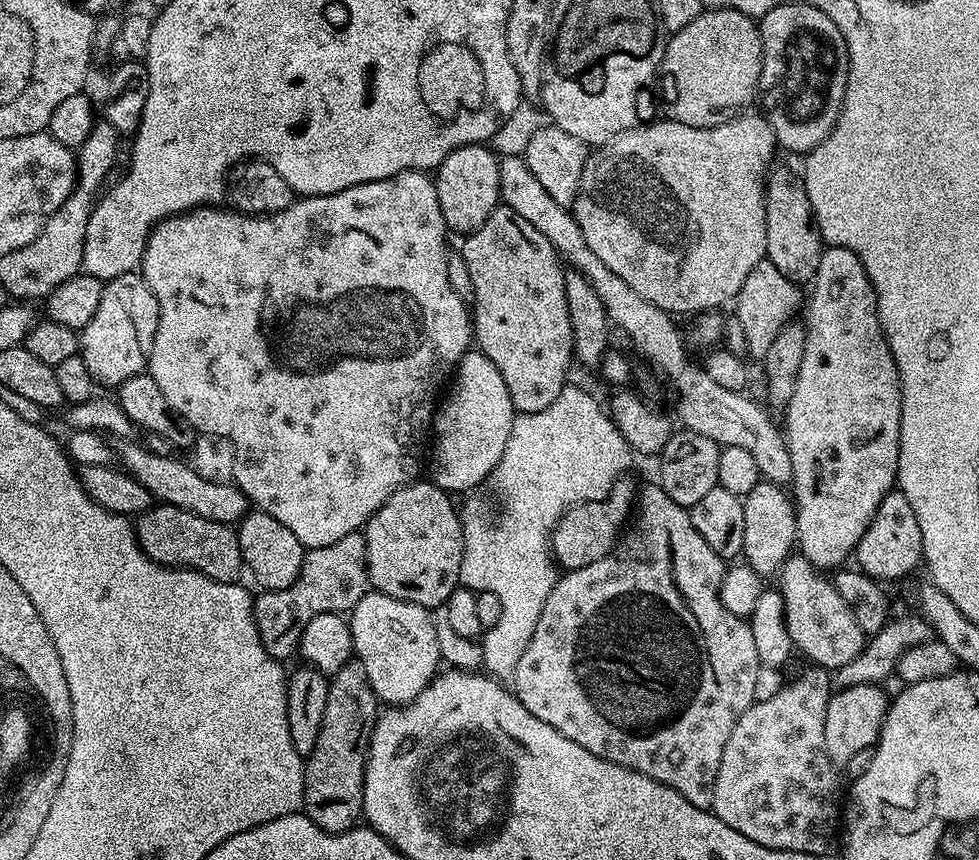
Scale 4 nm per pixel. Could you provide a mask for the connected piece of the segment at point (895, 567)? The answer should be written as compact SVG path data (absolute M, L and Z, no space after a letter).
M898 490L888 492L886 498L882 498L866 534L862 534L862 538L856 543L854 560L857 560L855 563L859 571L881 582L900 580L907 572L921 567L923 559L924 547L922 529L918 527L918 514L914 514L906 494Z

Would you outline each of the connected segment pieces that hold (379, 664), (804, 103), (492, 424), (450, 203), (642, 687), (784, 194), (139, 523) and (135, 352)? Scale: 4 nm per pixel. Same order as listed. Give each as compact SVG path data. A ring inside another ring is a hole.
M369 590L353 606L347 621L355 659L366 670L366 678L381 705L411 704L437 675L442 664L436 633L437 617L429 609Z
M785 2L782 6L774 6L774 10L770 10L765 16L759 17L758 27L762 42L762 70L760 71L758 100L759 103L764 103L763 115L772 127L772 133L776 135L777 145L783 151L785 148L788 152L800 152L799 154L812 152L830 134L830 130L836 125L836 119L842 110L842 102L846 94L846 82L848 81L848 43L846 38L842 38L842 30L838 30L838 26L834 26L832 19L826 14L822 14L822 10L818 10L814 6L806 6L803 2L796 2L796 4Z
M482 351L465 352L451 380L448 397L439 401L434 413L430 460L436 465L432 468L431 479L443 492L457 494L478 487L491 477L502 458L502 450L506 450L514 409L506 382L502 382L502 374L498 374L498 366Z
M467 144L451 152L434 172L434 183L438 190L438 206L442 206L445 229L452 228L459 234L473 232L490 218L490 214L501 203L500 199L500 160L484 144Z
M652 482L652 484L646 485L641 492L639 489L634 500L634 519L627 531L617 539L612 551L598 562L590 562L590 566L565 571L550 590L550 598L546 598L546 606L542 606L542 614L538 618L534 638L530 638L530 646L526 646L526 650L522 650L522 658L518 658L518 666L510 678L511 687L522 702L522 706L526 706L526 710L530 710L530 714L534 714L534 718L542 718L542 722L546 722L546 726L554 726L554 730L558 730L558 734L562 734L566 738L570 738L570 742L578 742L578 746L582 746L582 750L590 750L590 754L594 754L598 758L646 774L657 780L659 784L670 786L670 790L678 790L678 794L682 794L682 798L686 798L686 802L699 808L711 809L714 798L714 782L718 778L718 766L722 766L722 750L726 750L726 742L730 739L734 726L738 726L738 718L742 718L742 714L746 714L746 710L758 696L756 683L760 680L762 667L757 647L754 646L749 621L735 616L726 606L722 605L720 608L720 644L716 648L710 648L712 662L660 662L660 658L640 658L640 634L628 634L630 624L626 624L626 608L610 608L610 600L612 600L612 596L720 596L725 587L724 564L726 564L725 557L714 554L714 550L710 550L706 538L702 538L702 534L698 534L698 530L694 530L694 522L689 509L678 506L678 502L674 502L674 498L670 498L662 491L659 483Z
M773 167L764 181L764 205L766 206L766 259L774 266L778 266L778 270L782 270L782 274L786 274L788 280L801 286L811 285L818 274L818 262L822 262L826 245L820 239L820 232L812 218L810 194L806 194L803 179L797 173L795 176L788 168Z
M156 502L135 517L134 527L140 549L155 564L165 564L167 568L192 568L206 574L206 578L214 578L214 582L227 584L235 584L241 579L240 575L245 575L242 550L233 525L202 518L173 504Z
M133 270L107 281L102 290L102 302L94 310L94 318L79 329L78 355L86 362L90 378L97 386L104 384L112 390L119 389L126 378L141 375L147 369L148 355L154 346L154 334L158 330L160 302L150 290L139 271Z

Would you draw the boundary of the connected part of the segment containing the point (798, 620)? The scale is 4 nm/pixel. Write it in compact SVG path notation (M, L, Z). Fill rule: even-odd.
M793 554L780 567L778 573L778 591L780 592L785 604L785 616L787 630L793 642L793 647L802 652L813 665L817 667L835 670L841 668L851 659L856 658L861 650L864 649L866 639L864 631L858 622L855 621L854 612L845 604L842 596L838 594L835 583L828 580L824 574L817 574L817 569L811 564L805 556Z

